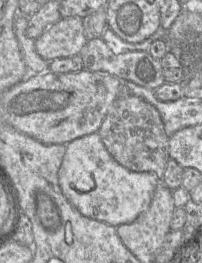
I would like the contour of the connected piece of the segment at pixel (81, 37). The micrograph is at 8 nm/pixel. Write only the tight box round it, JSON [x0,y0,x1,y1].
[35,18,88,61]

